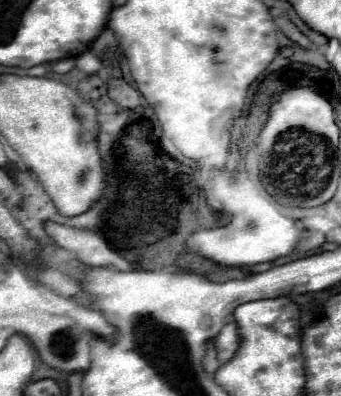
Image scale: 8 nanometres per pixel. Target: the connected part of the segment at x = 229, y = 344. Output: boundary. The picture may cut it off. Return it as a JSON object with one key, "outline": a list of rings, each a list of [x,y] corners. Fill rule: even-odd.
{"outline":[[[226,323],[222,327],[222,331],[214,337],[214,345],[216,345],[216,353],[218,353],[218,361],[226,363],[230,361],[230,357],[234,357],[236,349],[238,349],[238,329],[234,323]]]}

